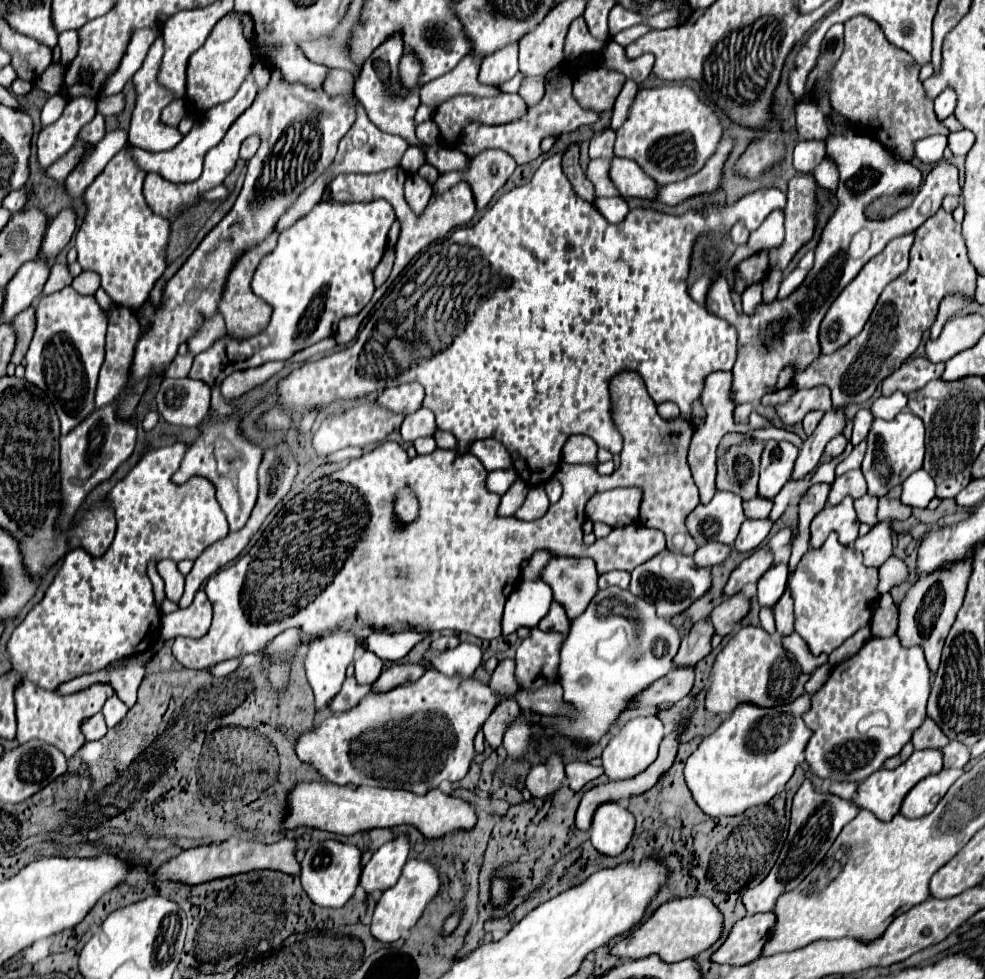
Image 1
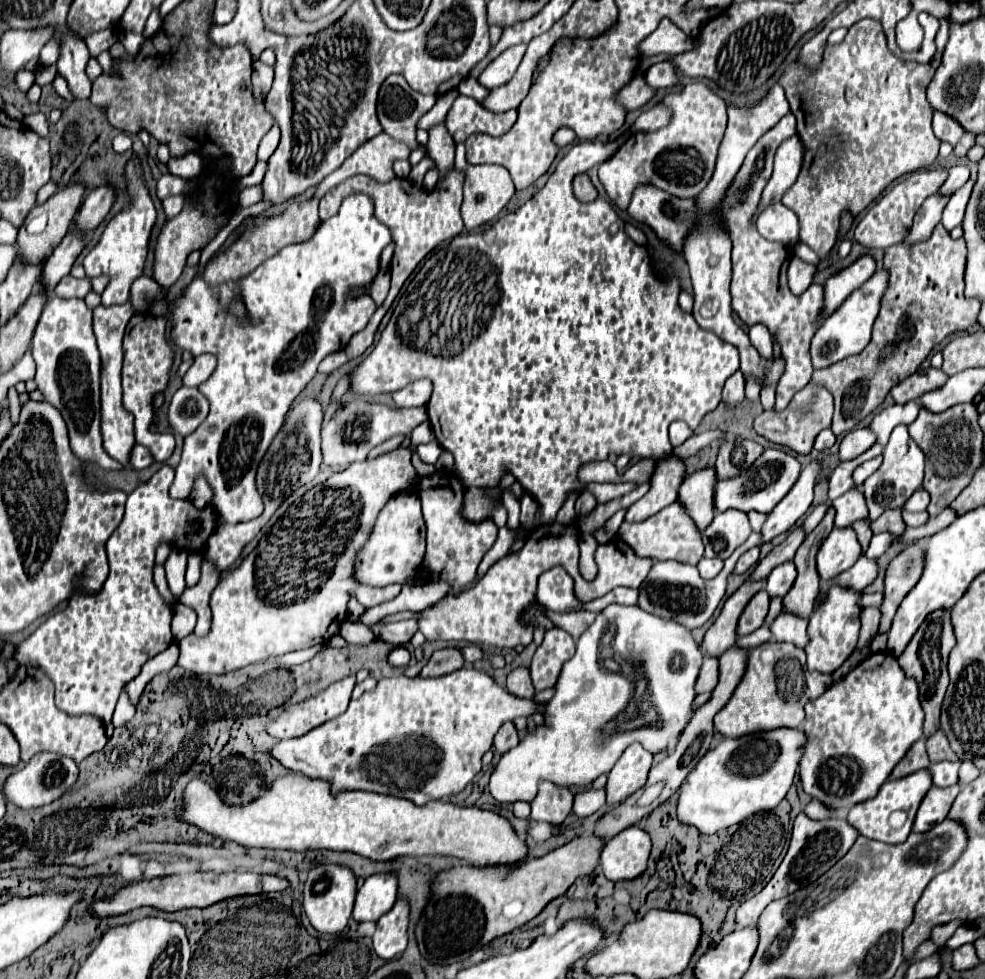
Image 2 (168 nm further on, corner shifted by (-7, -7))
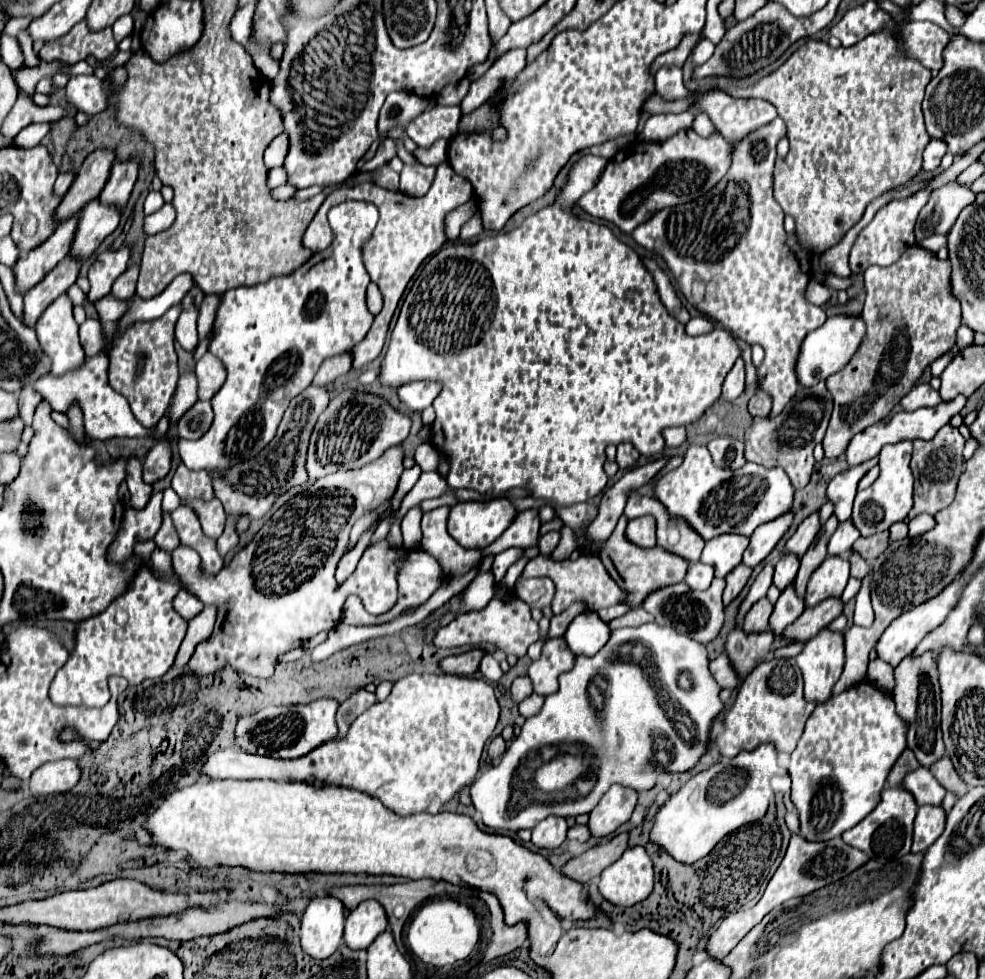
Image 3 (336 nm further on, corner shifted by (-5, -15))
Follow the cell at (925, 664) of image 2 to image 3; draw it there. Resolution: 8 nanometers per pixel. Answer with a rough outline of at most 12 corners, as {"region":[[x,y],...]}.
{"region":[[938,659],[896,667],[896,711],[908,747],[930,767],[944,755]]}

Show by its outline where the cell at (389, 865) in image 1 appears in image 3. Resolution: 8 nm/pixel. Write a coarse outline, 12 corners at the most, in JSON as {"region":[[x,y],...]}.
{"region":[[368,899],[348,913],[344,941],[366,949],[388,919]]}

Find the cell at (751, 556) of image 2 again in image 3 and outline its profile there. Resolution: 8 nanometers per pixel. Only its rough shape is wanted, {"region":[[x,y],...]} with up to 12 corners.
{"region":[[744,563],[726,575],[724,605],[746,585],[752,569]]}

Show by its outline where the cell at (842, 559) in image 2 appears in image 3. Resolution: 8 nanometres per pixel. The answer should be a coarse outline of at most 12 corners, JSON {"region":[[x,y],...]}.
{"region":[[828,555],[808,581],[806,607],[840,597],[850,577],[842,555]]}

